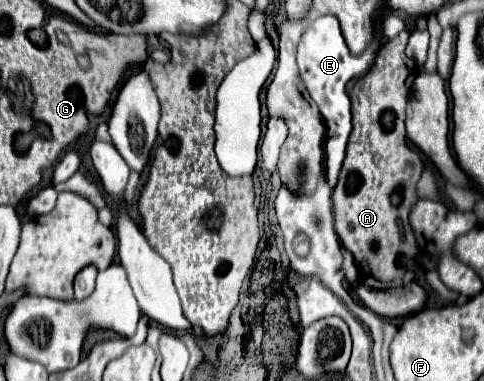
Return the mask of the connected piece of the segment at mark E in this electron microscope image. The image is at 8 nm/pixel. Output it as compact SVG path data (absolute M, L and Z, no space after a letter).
M321 16L321 18L313 20L307 26L307 30L303 32L301 42L299 42L297 66L299 66L301 80L303 80L309 96L319 106L319 112L321 112L321 116L325 120L325 126L327 126L327 134L325 134L325 176L327 176L327 184L333 188L337 184L337 176L339 176L339 170L341 170L341 164L343 164L343 158L345 158L345 144L347 144L347 138L349 138L349 132L351 132L351 100L345 92L345 86L351 78L359 76L357 74L357 58L349 52L345 40L341 36L339 20L335 16Z

